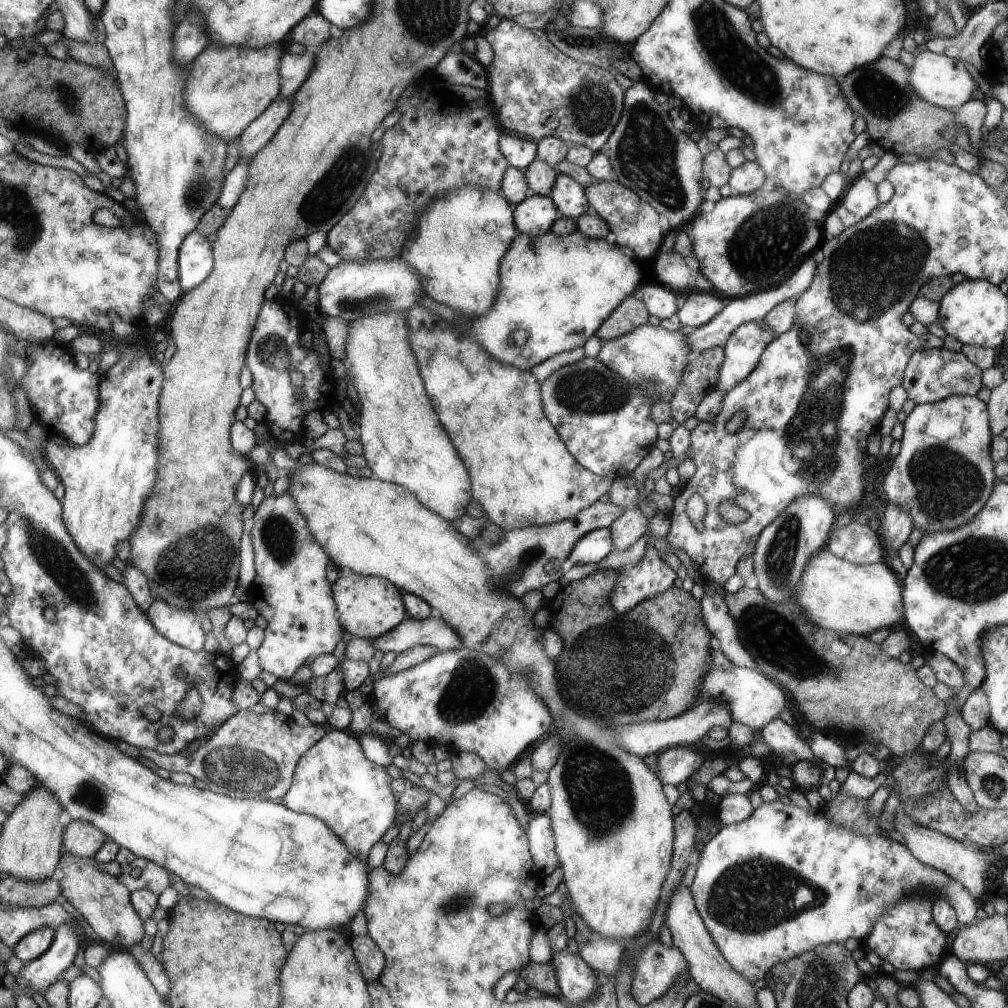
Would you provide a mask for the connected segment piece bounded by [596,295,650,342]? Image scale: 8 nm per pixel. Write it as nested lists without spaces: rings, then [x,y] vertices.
[[[638,295],[630,297],[601,324],[596,335],[602,342],[611,341],[648,323],[648,318],[650,314],[646,304]]]

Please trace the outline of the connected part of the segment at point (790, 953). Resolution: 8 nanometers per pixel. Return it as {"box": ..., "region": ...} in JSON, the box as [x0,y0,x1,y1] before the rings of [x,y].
{"box":[689,800,979,984],"region":[[[777,800],[772,803],[762,803],[762,806],[755,808],[753,814],[742,822],[722,826],[710,840],[703,844],[696,856],[696,875],[689,889],[694,898],[696,898],[697,911],[704,918],[713,940],[717,943],[717,947],[721,949],[725,959],[739,973],[742,973],[742,976],[745,976],[754,984],[760,978],[765,979],[765,976],[772,970],[775,964],[801,955],[811,948],[831,942],[844,943],[848,938],[856,938],[856,940],[862,943],[873,931],[877,920],[910,892],[924,892],[924,894],[934,898],[946,899],[953,906],[957,921],[960,924],[976,924],[979,921],[976,918],[978,904],[976,904],[976,899],[970,894],[970,891],[966,890],[963,884],[960,884],[957,880],[950,878],[945,872],[932,868],[930,865],[914,858],[914,855],[910,854],[908,849],[906,845],[886,838],[884,833],[860,836],[857,833],[853,833],[851,829],[840,827],[823,814],[823,808],[816,810],[811,807],[810,810],[804,810],[804,808],[792,803],[786,805]]]}

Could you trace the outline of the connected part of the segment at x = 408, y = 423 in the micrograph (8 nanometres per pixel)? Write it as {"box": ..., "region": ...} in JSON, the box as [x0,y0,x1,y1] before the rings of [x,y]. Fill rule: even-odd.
{"box":[342,312,472,521],"region":[[[379,312],[376,315],[350,321],[350,335],[346,344],[346,359],[342,360],[354,379],[354,388],[358,392],[360,403],[356,430],[363,446],[363,456],[374,478],[402,485],[427,509],[438,513],[449,521],[457,521],[466,514],[466,506],[472,502],[470,494],[470,476],[460,460],[454,444],[430,404],[417,359],[409,343],[409,328],[403,312]]]}

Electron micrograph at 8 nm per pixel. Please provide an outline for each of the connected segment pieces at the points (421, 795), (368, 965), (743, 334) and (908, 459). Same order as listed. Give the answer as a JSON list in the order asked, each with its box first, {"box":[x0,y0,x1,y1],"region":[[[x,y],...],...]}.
[{"box":[390,779,431,827],"region":[[[393,779],[390,786],[397,800],[396,816],[393,818],[395,826],[401,827],[404,822],[413,820],[417,812],[426,807],[431,791],[425,787],[418,787],[415,779]]]},{"box":[349,933,385,982],"region":[[[367,933],[353,935],[349,943],[353,947],[354,956],[360,965],[365,980],[367,982],[378,981],[385,968],[385,953],[381,951],[377,942]]]},{"box":[717,321,768,392],"region":[[[758,321],[738,325],[723,346],[725,359],[719,370],[717,390],[728,392],[752,374],[768,346],[765,330]]]},{"box":[882,395,999,534],"region":[[[952,395],[944,400],[916,405],[903,422],[903,435],[900,439],[901,451],[894,458],[894,462],[892,462],[892,466],[890,466],[890,470],[888,470],[888,473],[886,474],[884,486],[882,486],[884,492],[886,492],[888,503],[896,503],[905,511],[910,512],[913,518],[914,527],[921,528],[923,534],[951,531],[970,522],[974,518],[974,515],[983,507],[986,500],[989,499],[995,483],[999,481],[996,475],[994,475],[995,464],[992,462],[990,456],[990,443],[993,437],[994,435],[989,427],[987,404],[976,397],[976,395]]]}]

